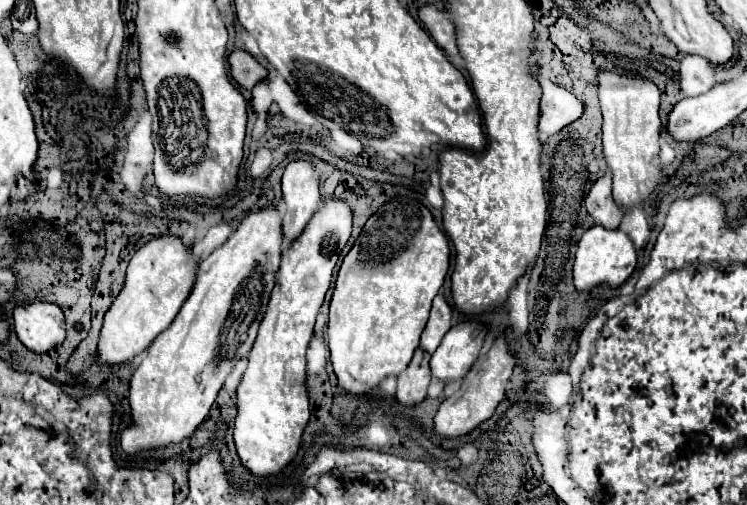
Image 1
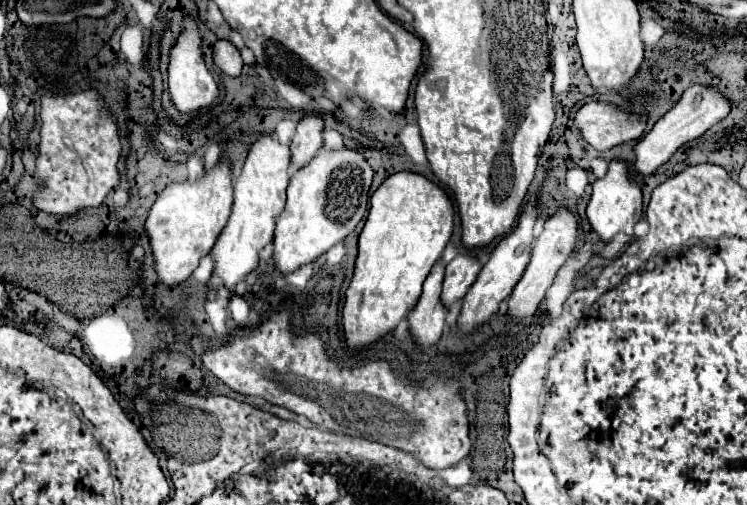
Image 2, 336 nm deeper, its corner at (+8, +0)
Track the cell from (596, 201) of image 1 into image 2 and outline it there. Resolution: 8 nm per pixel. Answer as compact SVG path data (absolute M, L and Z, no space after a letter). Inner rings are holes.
M692 85L688 87L680 101L664 115L660 117L652 131L648 131L646 135L640 137L640 141L634 145L634 153L636 153L636 161L634 161L634 171L640 179L650 177L656 173L656 169L660 165L664 165L678 147L682 147L684 143L698 139L702 133L706 133L712 125L716 125L720 119L724 119L730 111L730 103L716 91L710 87L700 87L700 85Z

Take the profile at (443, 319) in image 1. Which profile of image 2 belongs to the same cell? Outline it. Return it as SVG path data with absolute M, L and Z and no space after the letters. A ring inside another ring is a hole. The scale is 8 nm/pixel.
M456 255L448 265L444 273L444 285L440 301L446 309L458 299L466 295L470 285L476 281L476 275L480 273L480 263L474 257L468 255Z

